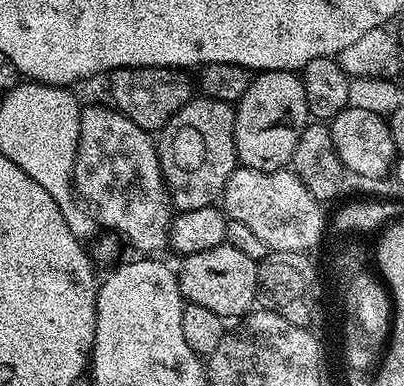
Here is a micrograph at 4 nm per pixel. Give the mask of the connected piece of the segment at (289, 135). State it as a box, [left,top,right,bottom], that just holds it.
[233,71,310,171]

